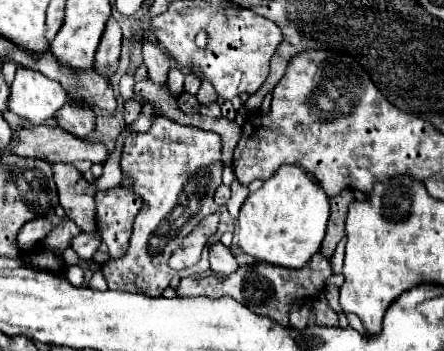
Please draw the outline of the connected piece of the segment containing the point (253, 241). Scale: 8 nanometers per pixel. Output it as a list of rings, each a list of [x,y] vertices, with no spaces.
[[[283,165],[263,187],[243,201],[239,211],[239,247],[257,261],[301,269],[319,251],[329,219],[329,197],[305,169]]]

